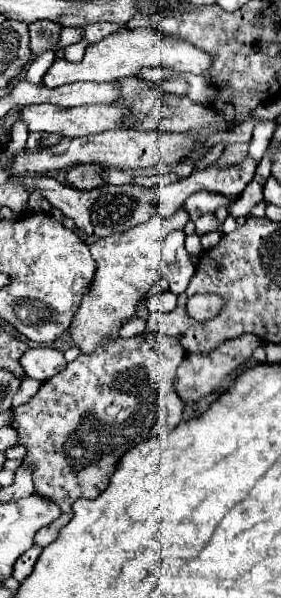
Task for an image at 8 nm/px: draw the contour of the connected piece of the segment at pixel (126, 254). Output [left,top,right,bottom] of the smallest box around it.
[68,206,189,354]

